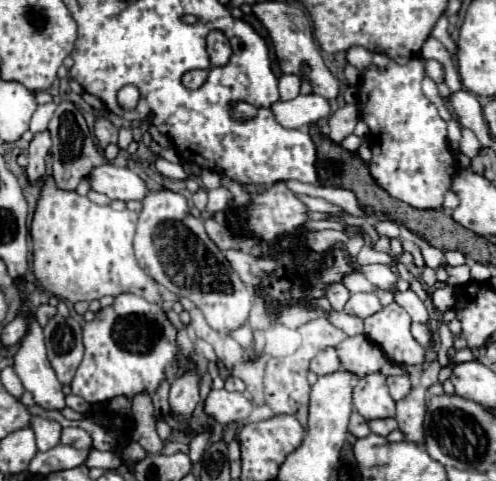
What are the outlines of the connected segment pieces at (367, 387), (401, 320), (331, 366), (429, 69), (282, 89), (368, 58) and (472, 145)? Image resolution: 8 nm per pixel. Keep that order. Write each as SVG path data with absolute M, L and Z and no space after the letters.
M374 372L358 380L354 388L352 404L356 412L360 412L366 420L388 418L394 416L396 412L394 400L386 388L386 376L382 376L380 372Z
M396 302L364 320L364 334L376 342L388 360L410 366L424 362L424 348L410 334L412 318Z
M324 348L320 350L314 360L310 362L310 370L316 372L318 376L326 376L326 374L332 374L340 368L340 360L338 360L338 354L334 348Z
M426 60L426 74L436 82L442 84L444 82L444 66L438 60Z
M283 74L278 80L278 92L280 92L280 100L292 100L294 96L300 94L302 80L294 74Z
M354 46L346 50L346 62L358 70L366 70L372 64L372 54L362 46Z
M466 128L461 130L460 152L466 154L468 158L474 158L480 152L480 142L478 142L475 134Z

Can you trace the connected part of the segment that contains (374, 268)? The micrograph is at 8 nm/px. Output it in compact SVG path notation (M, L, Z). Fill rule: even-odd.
M368 264L362 266L360 272L378 288L378 290L392 290L398 276L390 270L388 264Z

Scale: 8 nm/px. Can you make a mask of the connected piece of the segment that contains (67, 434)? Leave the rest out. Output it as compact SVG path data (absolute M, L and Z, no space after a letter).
M64 428L60 442L68 444L68 446L74 446L74 448L80 448L80 450L88 450L92 446L90 434L82 428Z

